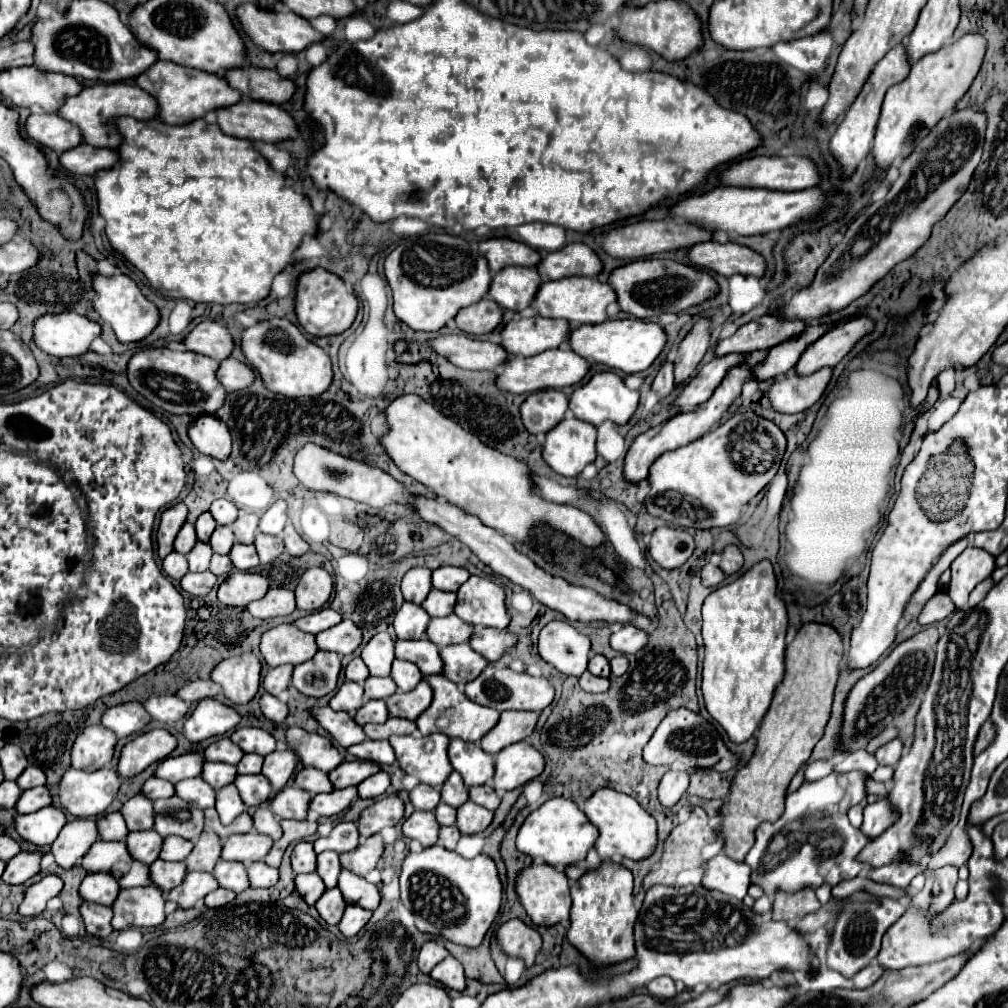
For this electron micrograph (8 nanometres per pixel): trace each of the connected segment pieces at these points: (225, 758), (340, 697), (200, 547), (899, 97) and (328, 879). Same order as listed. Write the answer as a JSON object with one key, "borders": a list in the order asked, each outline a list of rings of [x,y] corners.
{"borders":[[[[223,737],[223,739],[211,743],[205,749],[205,759],[207,761],[221,761],[221,763],[237,765],[241,757],[243,757],[243,751],[235,743],[231,743],[229,737]]],[[[345,681],[341,689],[329,701],[329,707],[335,711],[357,711],[363,705],[363,687],[353,681]]],[[[197,541],[195,547],[187,553],[187,561],[189,561],[189,571],[205,571],[209,567],[209,559],[213,555],[213,549],[209,547],[209,543]]],[[[979,33],[963,35],[959,41],[945,45],[943,51],[921,57],[917,63],[911,65],[911,73],[907,75],[907,79],[887,91],[871,149],[879,171],[885,171],[897,159],[909,157],[915,149],[915,141],[923,141],[929,131],[947,115],[947,111],[957,105],[957,101],[971,87],[979,71],[983,53],[985,39]]],[[[325,851],[325,853],[317,855],[317,875],[323,879],[327,889],[337,885],[339,871],[341,871],[341,863],[339,863],[339,855],[337,853]]]]}

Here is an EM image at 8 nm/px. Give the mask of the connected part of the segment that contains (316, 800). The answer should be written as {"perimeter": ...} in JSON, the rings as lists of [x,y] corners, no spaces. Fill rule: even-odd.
{"perimeter":[[[345,787],[345,789],[335,789],[331,793],[319,793],[311,799],[309,809],[315,811],[317,815],[337,815],[343,809],[351,805],[355,799],[357,789],[355,787]]]}

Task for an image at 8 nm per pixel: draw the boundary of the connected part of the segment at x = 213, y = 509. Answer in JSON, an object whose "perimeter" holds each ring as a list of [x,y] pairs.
{"perimeter":[[[217,499],[211,507],[209,507],[209,513],[213,515],[213,519],[219,523],[219,525],[229,525],[237,519],[237,513],[239,509],[227,501],[227,499]]]}

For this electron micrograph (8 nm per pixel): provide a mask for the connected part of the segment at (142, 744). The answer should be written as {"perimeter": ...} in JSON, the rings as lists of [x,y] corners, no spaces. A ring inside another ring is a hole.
{"perimeter":[[[151,729],[147,733],[141,733],[121,749],[117,773],[123,779],[135,777],[151,763],[169,757],[175,745],[177,745],[177,739],[165,729]]]}

